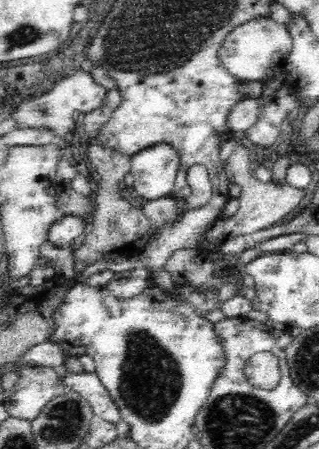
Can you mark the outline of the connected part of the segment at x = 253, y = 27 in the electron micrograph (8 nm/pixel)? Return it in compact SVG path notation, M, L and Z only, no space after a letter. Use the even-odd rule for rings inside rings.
M260 17L230 31L219 49L219 61L234 77L264 83L266 77L272 77L279 70L284 73L285 60L292 48L293 39L287 25L276 23L270 17Z

